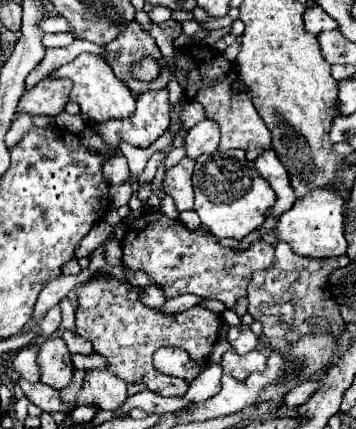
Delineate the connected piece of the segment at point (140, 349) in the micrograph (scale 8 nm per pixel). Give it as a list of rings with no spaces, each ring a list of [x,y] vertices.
[[[96,276],[78,286],[78,312],[76,332],[90,340],[94,352],[104,356],[110,364],[110,372],[128,384],[142,382],[148,390],[160,396],[184,396],[188,384],[178,382],[174,376],[156,372],[152,366],[152,354],[162,346],[182,346],[194,360],[206,358],[218,340],[222,318],[202,306],[192,306],[182,314],[160,314],[144,306],[138,292],[128,282],[118,282],[112,276]]]

